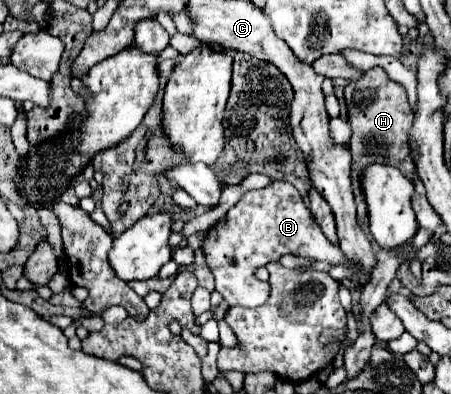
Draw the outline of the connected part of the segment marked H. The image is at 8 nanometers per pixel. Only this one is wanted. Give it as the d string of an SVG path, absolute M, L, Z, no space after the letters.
M381 66L363 74L361 80L349 82L345 88L345 102L347 102L347 120L353 128L351 140L345 144L351 150L351 178L355 184L355 202L357 202L357 216L359 220L367 218L367 204L361 188L361 172L371 164L389 164L401 170L403 176L413 180L415 176L415 162L409 156L407 136L413 124L413 110L407 102L407 92L399 82L389 80Z

